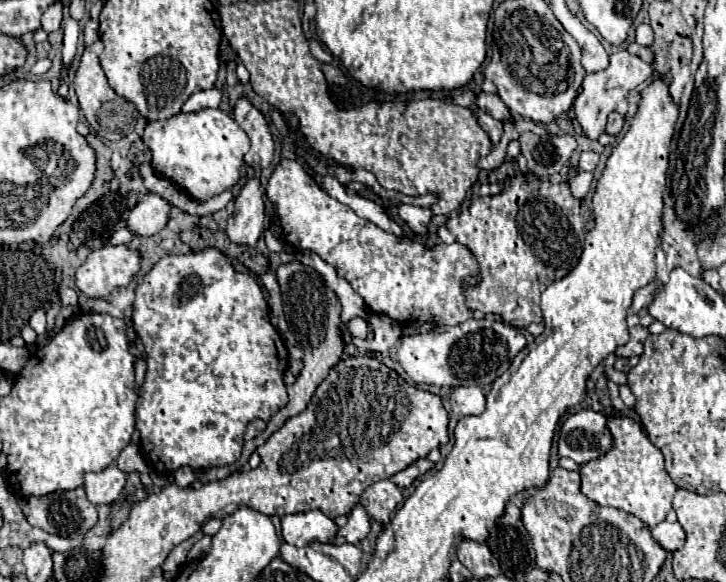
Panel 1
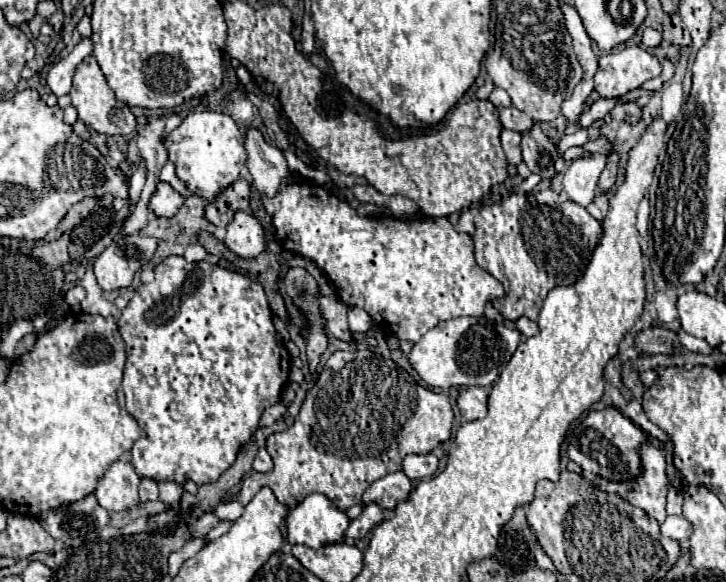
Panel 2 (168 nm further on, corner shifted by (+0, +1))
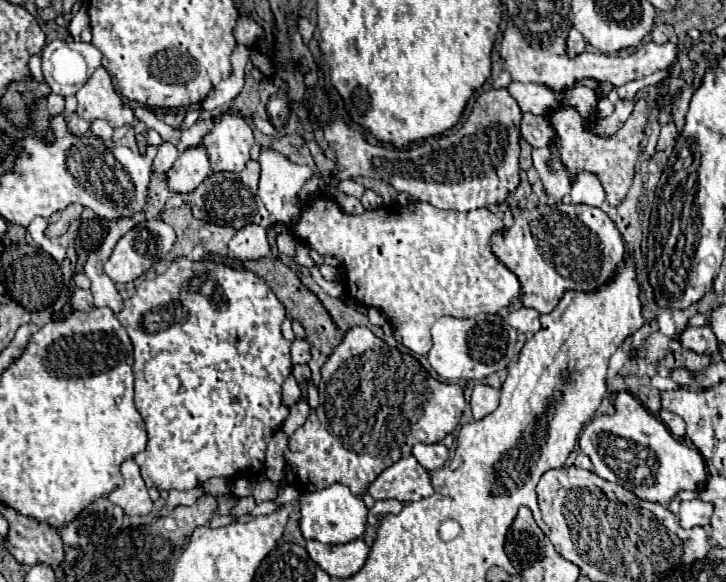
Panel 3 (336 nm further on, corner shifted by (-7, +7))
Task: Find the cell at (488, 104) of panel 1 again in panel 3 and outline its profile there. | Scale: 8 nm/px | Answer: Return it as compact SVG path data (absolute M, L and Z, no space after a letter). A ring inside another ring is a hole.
M524 114L520 120L520 132L526 142L530 142L534 148L550 146L554 142L554 128L546 120L546 116L536 114Z

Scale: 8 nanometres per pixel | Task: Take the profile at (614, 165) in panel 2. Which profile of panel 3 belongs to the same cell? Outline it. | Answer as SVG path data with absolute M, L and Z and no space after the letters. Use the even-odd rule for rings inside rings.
M638 100L636 108L630 114L630 118L626 120L626 124L614 136L604 140L604 138L588 132L586 120L582 120L582 116L578 116L578 112L574 112L574 108L558 108L548 114L548 120L556 132L556 140L550 146L550 150L556 152L562 158L562 162L566 164L566 168L570 172L570 180L574 180L574 176L582 170L594 172L606 190L606 202L610 206L618 206L624 200L624 196L632 184L634 162L640 154L640 142L644 138L644 124L646 124L644 112L646 110L648 110L646 102Z

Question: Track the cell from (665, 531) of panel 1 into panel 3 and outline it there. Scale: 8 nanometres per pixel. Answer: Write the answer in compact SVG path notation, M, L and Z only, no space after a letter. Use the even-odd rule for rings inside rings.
M690 500L690 502L682 502L680 506L680 526L682 528L694 528L694 526L702 526L706 528L710 522L710 504L702 502L702 500Z

